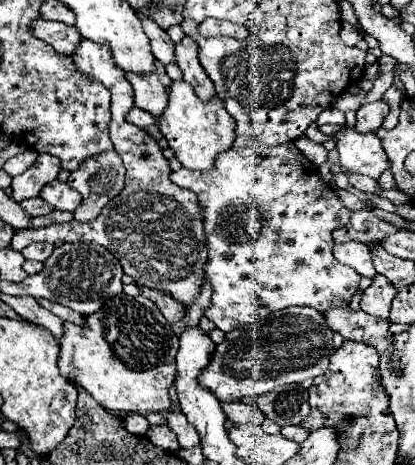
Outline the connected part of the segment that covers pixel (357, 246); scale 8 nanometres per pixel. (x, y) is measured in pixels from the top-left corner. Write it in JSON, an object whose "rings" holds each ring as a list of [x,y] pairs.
{"rings":[[[349,241],[349,243],[343,243],[339,247],[333,249],[335,253],[335,259],[343,265],[349,265],[353,267],[361,277],[375,277],[377,271],[373,267],[373,261],[371,261],[371,251],[367,245],[363,243],[357,243],[357,241]]]}

